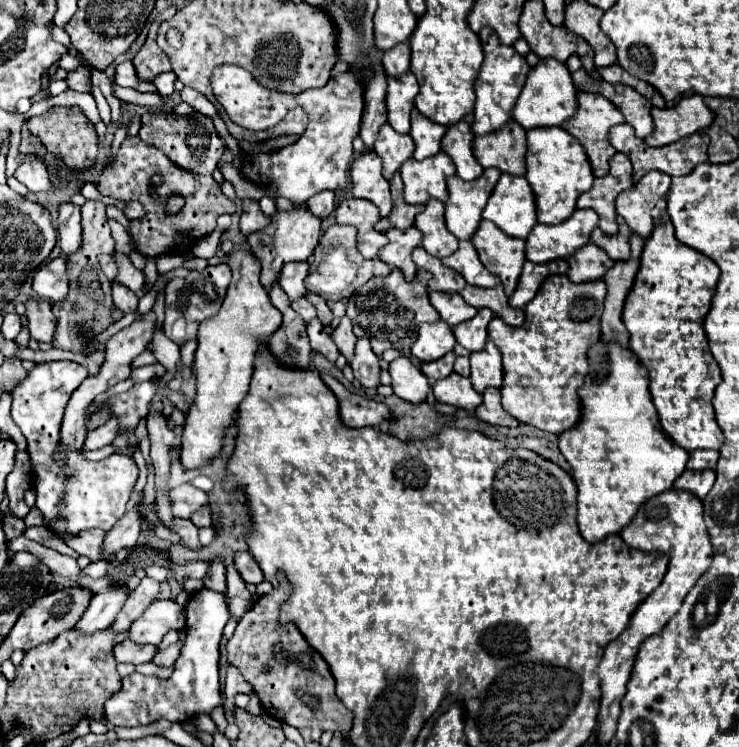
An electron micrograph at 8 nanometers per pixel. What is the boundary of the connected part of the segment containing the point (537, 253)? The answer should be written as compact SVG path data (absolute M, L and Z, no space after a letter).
M577 209L561 225L535 225L527 237L527 259L533 263L545 263L571 257L577 249L587 245L597 221L599 217L593 209Z

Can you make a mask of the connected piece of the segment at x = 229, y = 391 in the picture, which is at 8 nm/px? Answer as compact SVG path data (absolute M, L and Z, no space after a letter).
M235 251L225 257L233 271L231 285L217 317L203 321L199 327L199 345L195 351L193 373L197 379L197 395L191 403L181 433L179 461L185 469L209 465L223 447L223 437L229 425L237 419L237 409L249 393L255 355L259 345L281 325L281 313L269 301L267 291L259 283L259 261L249 251Z

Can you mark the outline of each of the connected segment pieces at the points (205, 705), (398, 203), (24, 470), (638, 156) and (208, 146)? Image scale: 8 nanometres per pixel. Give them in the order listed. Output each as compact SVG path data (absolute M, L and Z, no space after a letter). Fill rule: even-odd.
M201 589L189 597L185 607L187 615L187 639L181 647L177 661L173 663L173 673L167 679L157 675L141 675L131 673L121 681L121 689L113 693L105 701L105 717L113 725L135 727L135 725L149 725L157 719L171 719L173 723L191 721L199 713L211 713L215 707L221 705L221 691L219 691L219 641L223 635L223 627L229 619L227 603L223 593Z
M395 173L395 177L391 179L391 195L393 195L393 211L389 217L379 219L375 229L385 233L387 229L409 229L415 223L417 213L421 213L421 209L425 209L425 205L409 205L403 199L403 181L401 175Z
M27 451L17 452L13 471L7 477L7 481L9 481L9 508L15 509L15 515L25 515L27 505L20 498L23 497L24 491L29 489L29 455L27 455ZM11 500L14 500L14 502Z
M625 123L609 129L609 141L619 153L625 153L631 159L635 183L651 169L657 169L657 171L663 171L669 175L687 175L687 173L691 173L693 163L707 161L707 147L709 147L709 135L705 135L705 133L695 133L691 137L679 139L677 143L665 145L665 147L649 147L649 145L645 145L643 139L635 137L633 129L629 129L629 125L625 125Z
M145 113L141 117L139 137L141 141L149 141L149 145L157 145L157 149L161 149L171 161L177 161L181 169L189 169L189 173L201 175L211 175L217 169L225 149L225 143L217 135L211 119L201 113L193 117L179 117L173 113Z

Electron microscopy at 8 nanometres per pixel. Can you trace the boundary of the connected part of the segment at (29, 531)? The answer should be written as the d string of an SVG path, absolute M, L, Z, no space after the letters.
M27 527L25 529L25 533L23 533L27 539L31 539L31 541L37 541L37 543L41 543L41 545L45 545L45 547L49 547L49 549L55 549L55 551L59 551L59 553L63 553L63 555L77 555L77 553L73 553L73 549L69 549L69 545L65 545L61 539L57 539L49 529L45 529L45 527Z

